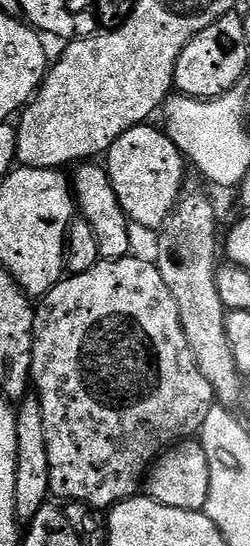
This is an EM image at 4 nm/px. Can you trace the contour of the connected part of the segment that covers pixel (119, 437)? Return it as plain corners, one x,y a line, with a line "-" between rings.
129,257
127,259
101,259
86,273
68,275
54,285
35,304
34,317
34,353
32,354
32,381
35,398
42,405
42,421
46,428
46,453
50,457
50,492
57,500
68,503
85,503
97,509
111,509
116,504
133,498
136,491
141,490
146,476
154,460
163,455
165,450
177,443
191,440
199,436
202,421
206,421
206,413
216,403
214,389
210,389
210,381
202,377
202,369
194,361
194,353
190,353
190,345
186,345
186,333
182,333
182,317
178,317
178,305
174,305
174,296
166,289
166,281
162,281
162,273
155,262

